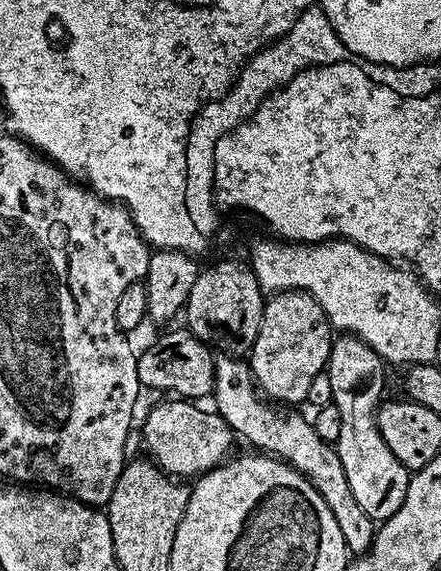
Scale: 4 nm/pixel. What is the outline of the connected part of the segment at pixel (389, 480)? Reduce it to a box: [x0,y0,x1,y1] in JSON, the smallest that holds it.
[327,334,411,522]

